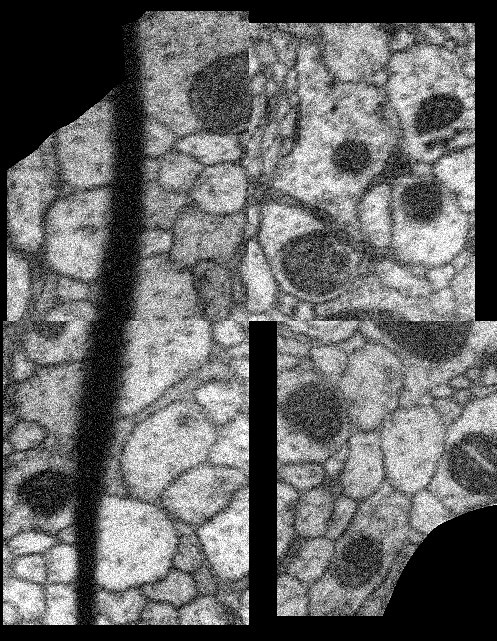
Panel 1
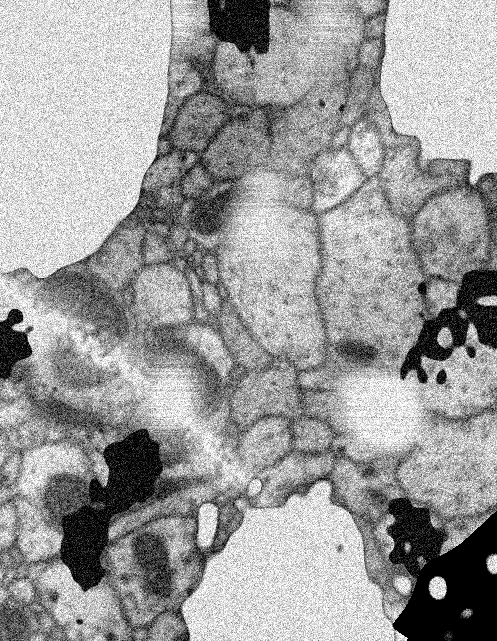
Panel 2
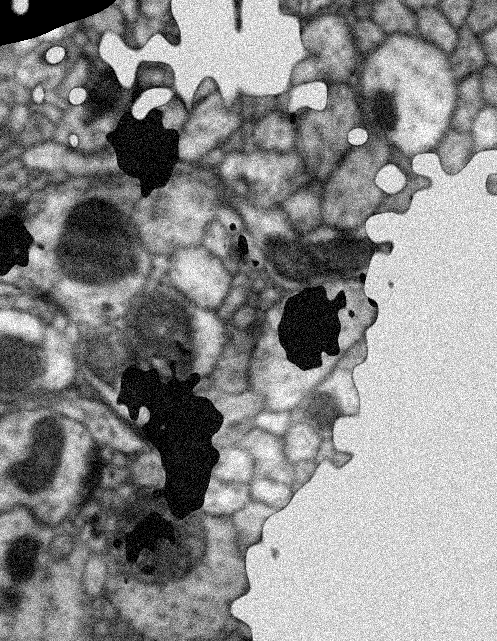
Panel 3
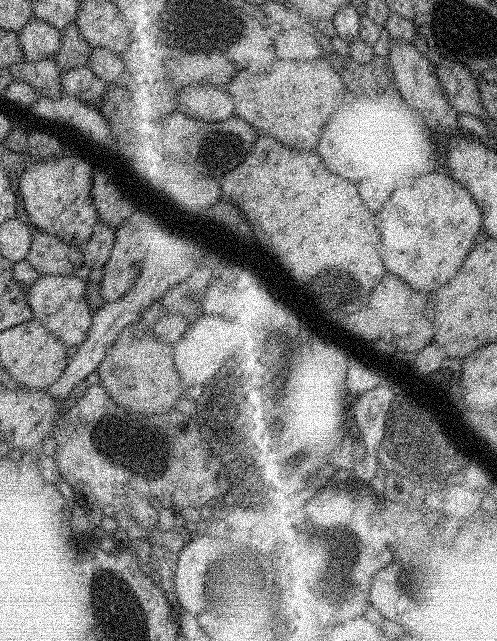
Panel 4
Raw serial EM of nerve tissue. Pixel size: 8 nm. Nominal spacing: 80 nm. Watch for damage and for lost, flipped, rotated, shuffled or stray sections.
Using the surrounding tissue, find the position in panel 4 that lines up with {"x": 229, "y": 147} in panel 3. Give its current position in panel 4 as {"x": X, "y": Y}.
{"x": 93, "y": 293}

